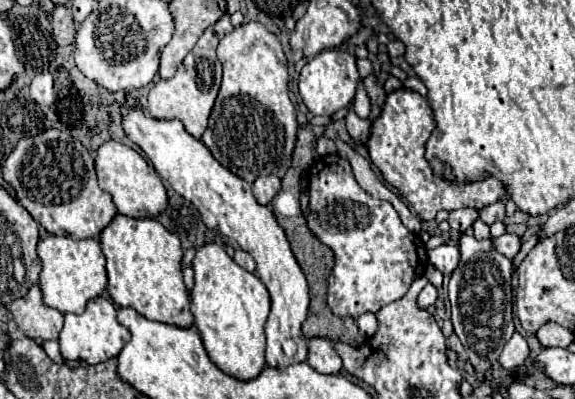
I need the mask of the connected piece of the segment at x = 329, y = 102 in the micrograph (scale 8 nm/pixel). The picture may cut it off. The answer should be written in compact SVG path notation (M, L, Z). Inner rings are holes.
M329 49L329 51L319 53L315 59L311 59L301 69L299 93L303 97L303 103L307 105L307 109L313 115L329 115L331 117L339 109L351 105L359 81L361 81L361 75L359 75L359 69L357 69L357 57L347 53L347 51Z

